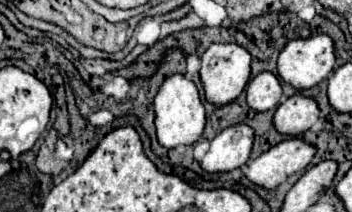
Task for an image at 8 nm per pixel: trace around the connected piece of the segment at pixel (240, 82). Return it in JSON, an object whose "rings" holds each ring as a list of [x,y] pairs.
{"rings":[[[212,43],[200,67],[206,99],[214,105],[234,101],[250,79],[250,61],[252,55],[238,43]]]}

